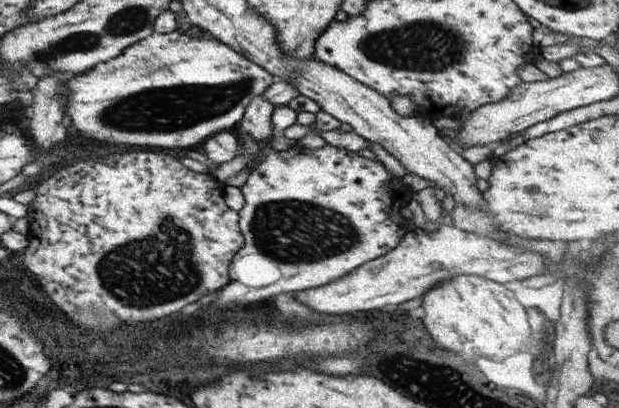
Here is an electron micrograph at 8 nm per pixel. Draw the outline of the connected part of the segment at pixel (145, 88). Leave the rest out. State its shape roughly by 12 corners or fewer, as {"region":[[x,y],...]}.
{"region":[[150,32],[68,79],[82,136],[174,148],[275,80],[212,36]]}

